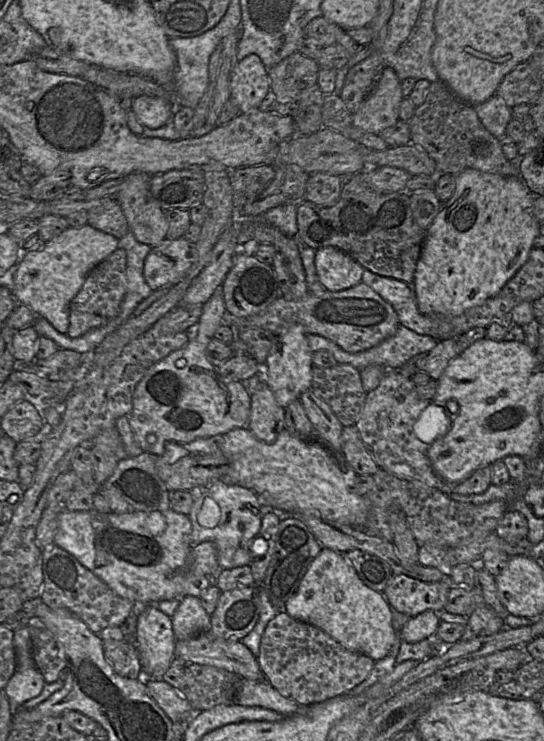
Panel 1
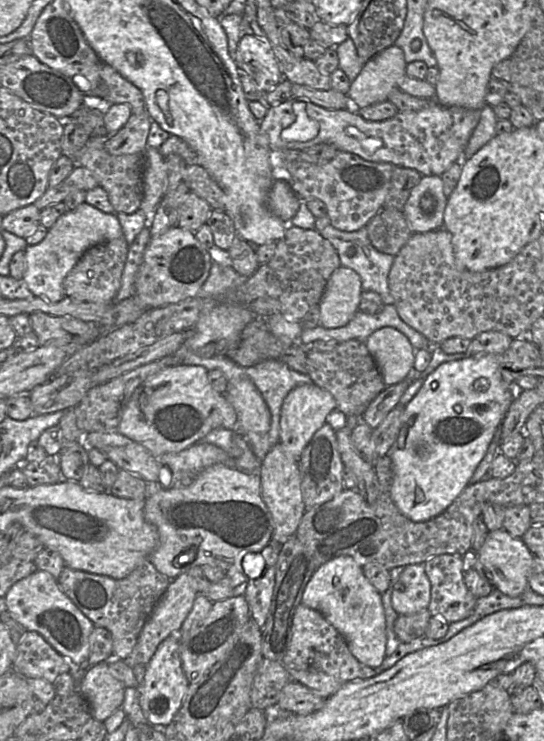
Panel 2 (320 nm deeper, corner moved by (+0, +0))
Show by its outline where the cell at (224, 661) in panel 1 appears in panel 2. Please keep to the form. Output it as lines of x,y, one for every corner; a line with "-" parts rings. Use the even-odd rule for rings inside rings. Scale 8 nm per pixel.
288,682
282,689
277,706
282,710
298,715
309,715
319,710
325,699
315,695
308,687

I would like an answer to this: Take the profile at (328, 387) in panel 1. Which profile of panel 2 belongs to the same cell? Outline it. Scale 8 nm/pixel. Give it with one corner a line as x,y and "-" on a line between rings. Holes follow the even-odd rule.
356,339
340,342
331,352
304,348
307,352
307,375
315,385
334,397
336,410
347,417
361,417
368,405
386,388
379,367
364,342

